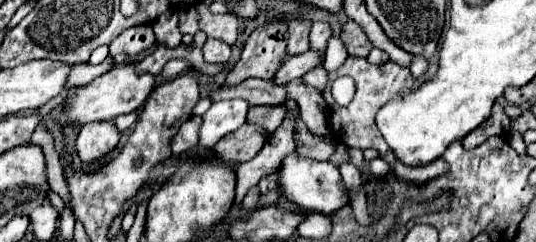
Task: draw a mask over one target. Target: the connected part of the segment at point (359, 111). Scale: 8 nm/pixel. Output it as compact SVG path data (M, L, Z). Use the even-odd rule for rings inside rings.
M347 57L347 61L339 69L329 71L329 81L327 81L327 87L325 87L325 93L323 93L323 97L325 97L325 101L331 109L331 129L333 129L333 133L343 131L343 139L351 139L353 147L375 147L383 155L385 161L389 161L389 163L397 161L395 155L391 155L391 147L387 147L385 139L379 135L379 129L375 125L375 113L387 103L387 99L391 99L395 95L405 95L405 93L413 91L415 87L419 87L419 79L413 79L409 67L401 67L395 61L387 61L383 65L371 65L367 59L349 59ZM341 75L351 75L353 81L355 81L355 87L357 87L355 99L343 109L331 97L331 85Z

